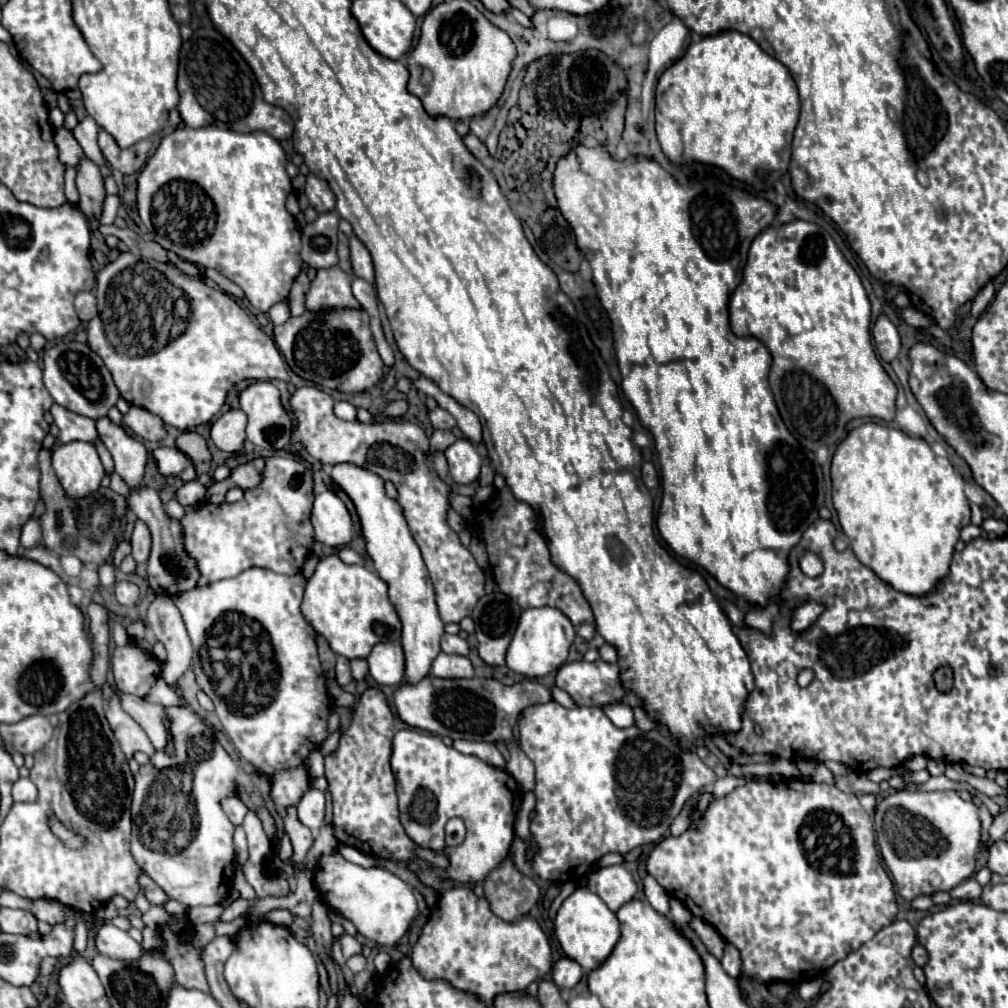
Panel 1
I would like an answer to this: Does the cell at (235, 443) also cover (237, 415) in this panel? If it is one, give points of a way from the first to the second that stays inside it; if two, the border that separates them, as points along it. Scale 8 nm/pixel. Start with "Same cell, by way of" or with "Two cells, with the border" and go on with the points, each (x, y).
Same cell, by way of (231, 429)

